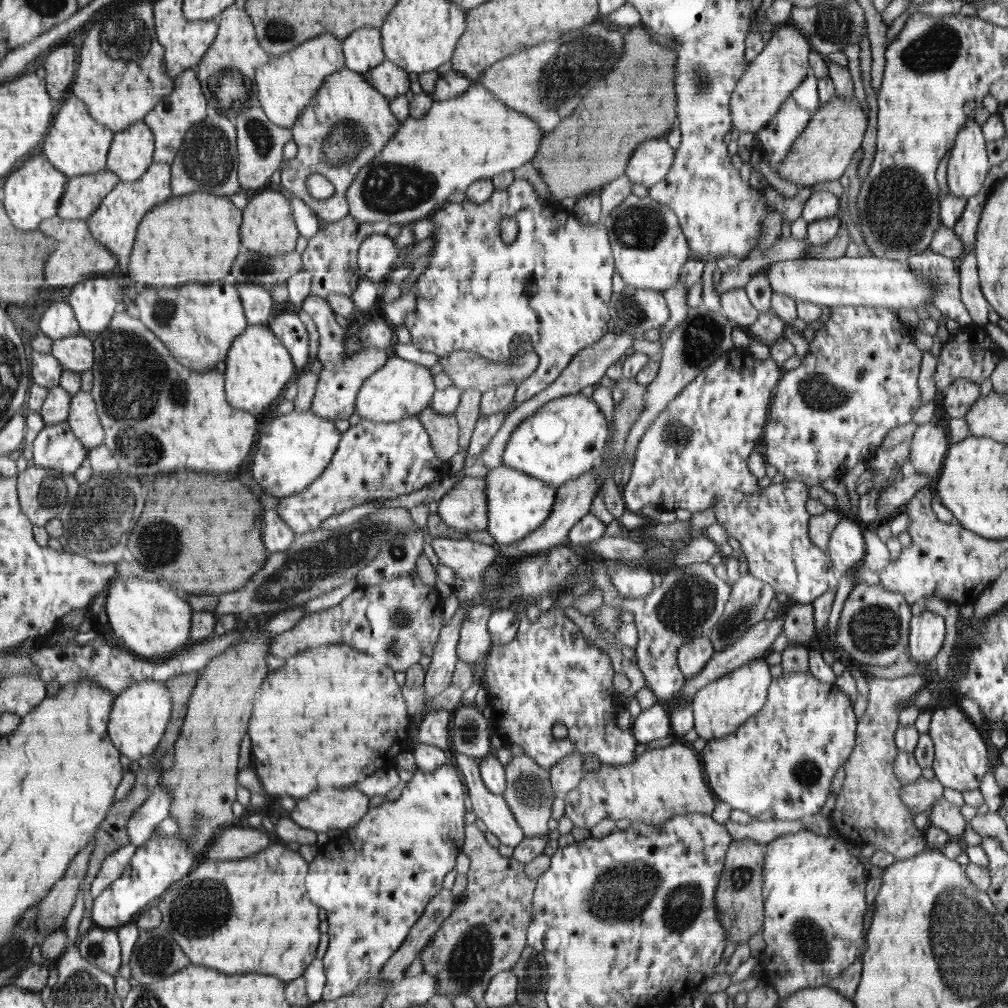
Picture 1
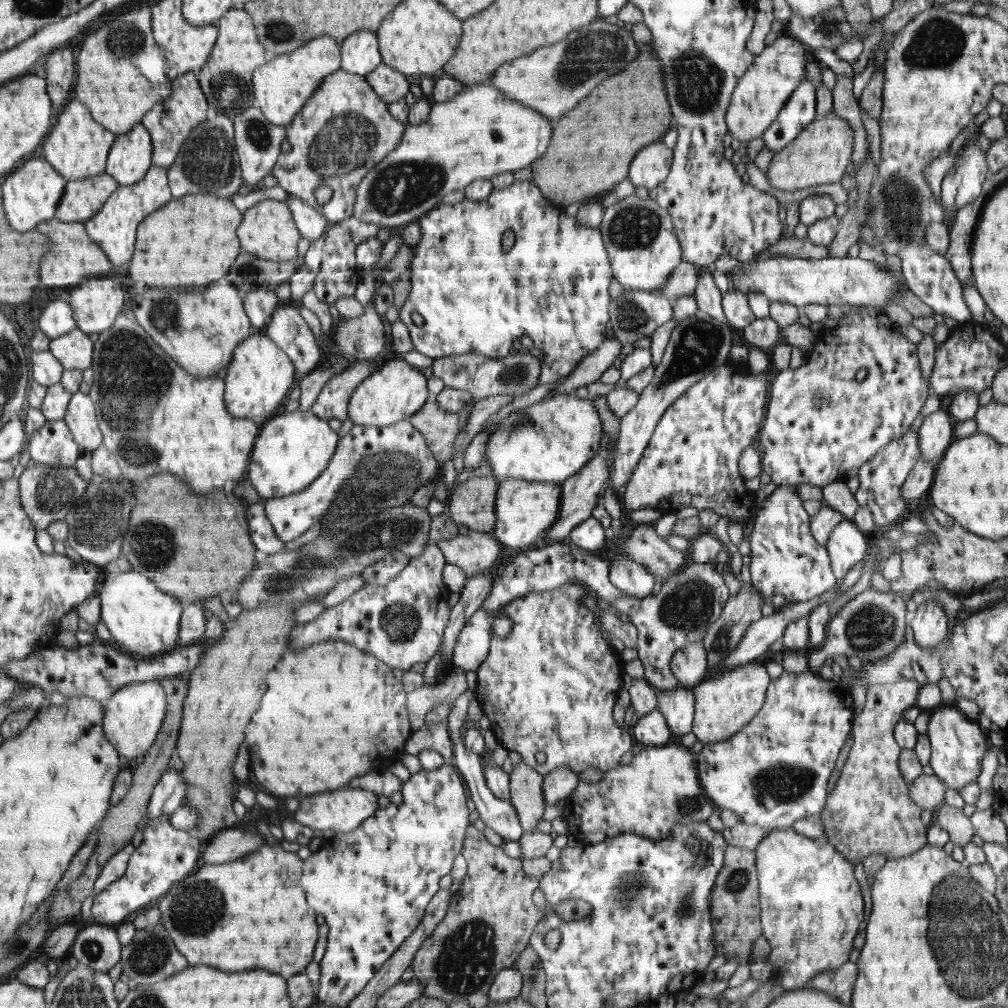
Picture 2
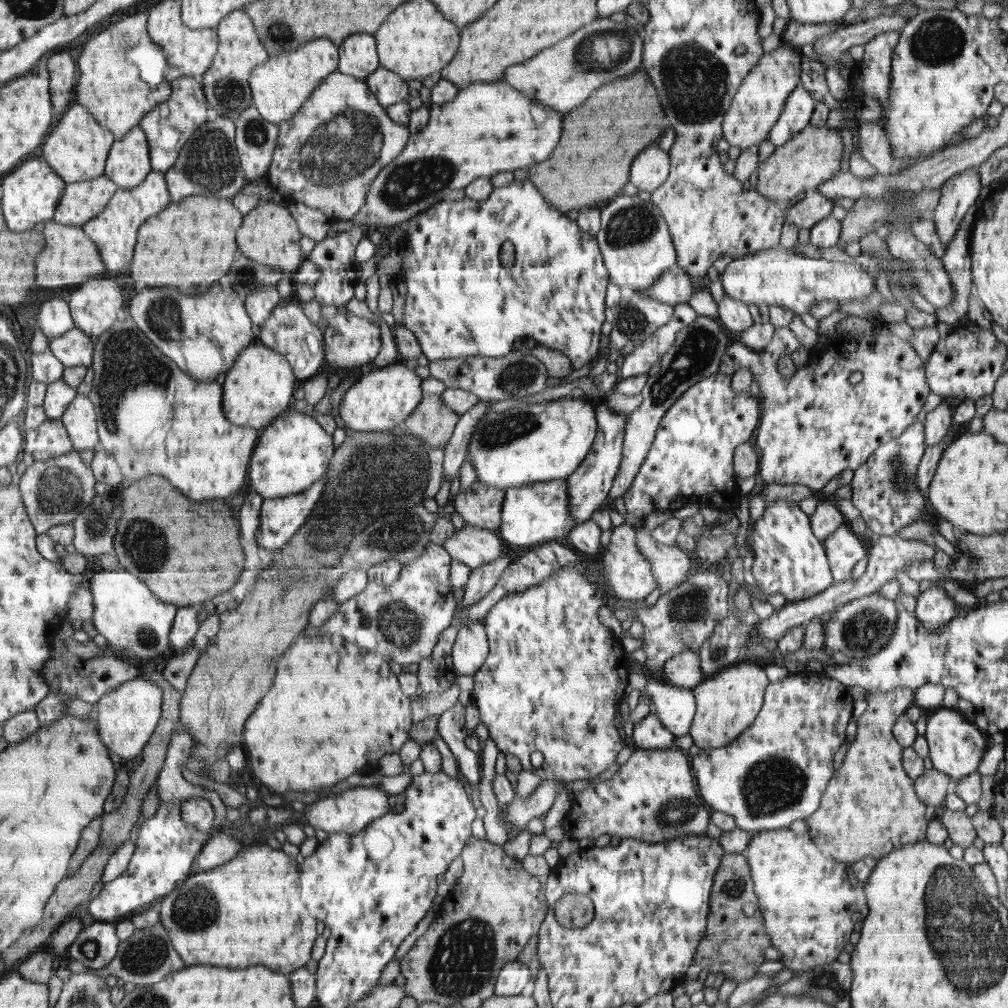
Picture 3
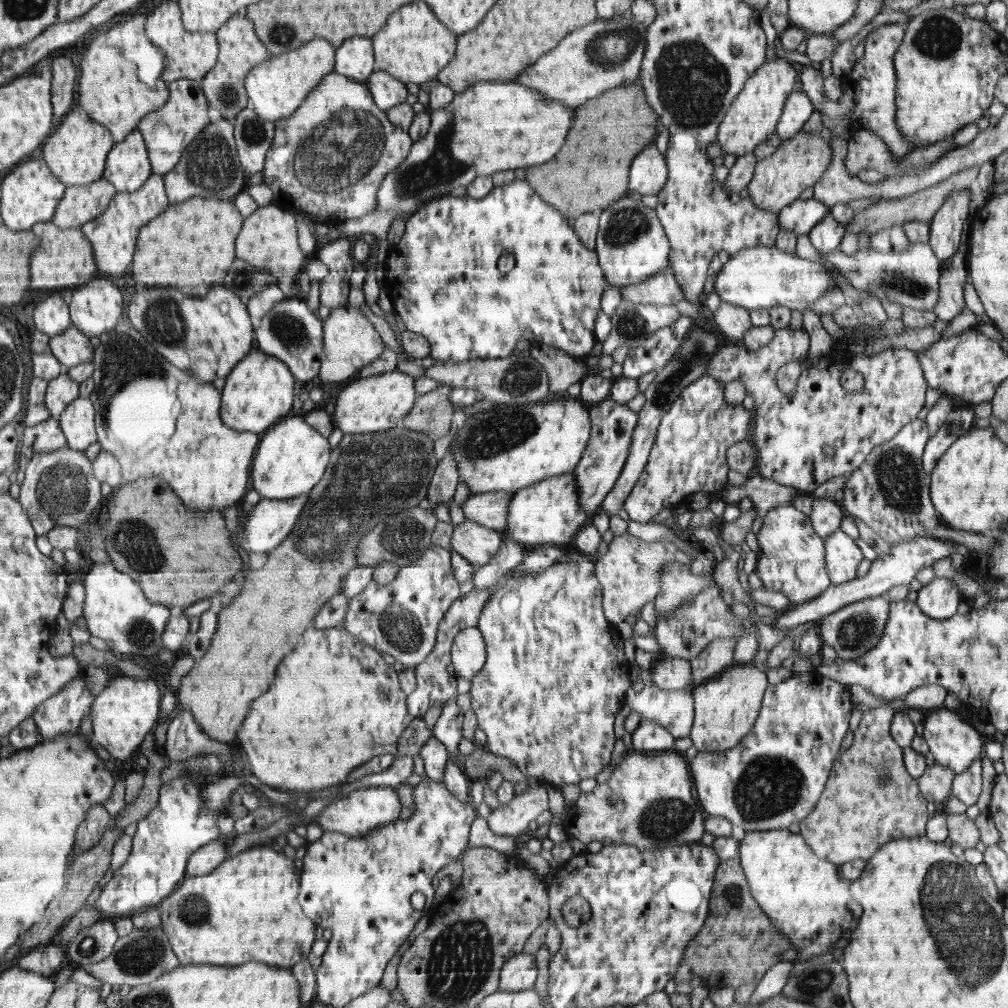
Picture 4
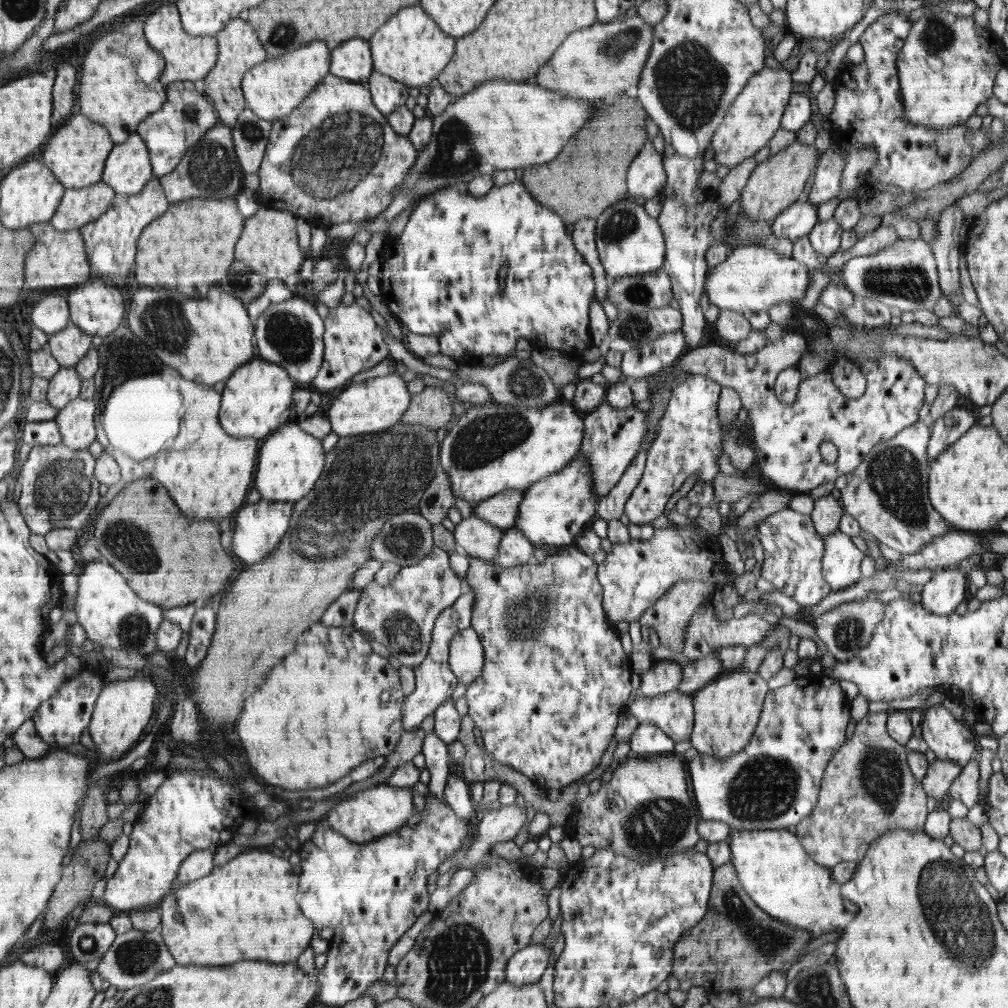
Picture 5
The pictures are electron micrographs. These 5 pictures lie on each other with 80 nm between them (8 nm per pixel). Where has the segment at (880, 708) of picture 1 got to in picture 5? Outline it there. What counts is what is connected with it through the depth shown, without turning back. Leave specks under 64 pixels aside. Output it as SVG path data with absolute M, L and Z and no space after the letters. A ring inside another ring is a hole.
M888 710L871 712L856 724L855 732L828 761L820 783L816 806L796 825L795 835L809 858L822 866L833 867L843 862L859 862L864 858L869 844L876 837L894 829L923 831L928 814L927 794L907 763L908 747L896 743L887 730Z

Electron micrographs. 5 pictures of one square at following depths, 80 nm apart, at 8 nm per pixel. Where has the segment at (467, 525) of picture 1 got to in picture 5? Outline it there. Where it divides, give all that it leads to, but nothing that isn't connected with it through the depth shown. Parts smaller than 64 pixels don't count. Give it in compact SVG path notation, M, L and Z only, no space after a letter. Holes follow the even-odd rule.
M506 491L475 504L472 506L471 514L484 522L496 525L496 528L508 530L516 524L522 500L524 500L524 491Z

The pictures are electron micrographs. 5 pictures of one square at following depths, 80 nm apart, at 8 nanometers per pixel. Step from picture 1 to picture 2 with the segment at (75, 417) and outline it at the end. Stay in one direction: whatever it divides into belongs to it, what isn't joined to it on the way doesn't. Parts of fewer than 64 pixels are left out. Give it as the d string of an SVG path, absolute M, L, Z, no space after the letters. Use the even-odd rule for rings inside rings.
M80 390L74 393L64 419L81 451L94 452L102 446L102 433L98 429L94 402L89 393Z

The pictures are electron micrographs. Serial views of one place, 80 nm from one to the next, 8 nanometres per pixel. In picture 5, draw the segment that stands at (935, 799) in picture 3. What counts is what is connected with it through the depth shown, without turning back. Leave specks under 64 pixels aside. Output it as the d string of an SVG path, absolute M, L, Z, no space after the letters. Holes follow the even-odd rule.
M936 758L929 764L926 776L921 780L927 796L934 797L940 802L949 792L952 780L961 773L961 770L962 767L954 761Z

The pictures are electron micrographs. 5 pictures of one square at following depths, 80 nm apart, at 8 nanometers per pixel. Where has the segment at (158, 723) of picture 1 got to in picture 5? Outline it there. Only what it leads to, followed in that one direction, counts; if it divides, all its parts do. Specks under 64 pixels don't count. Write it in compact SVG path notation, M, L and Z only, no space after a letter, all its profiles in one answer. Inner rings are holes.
M122 679L106 683L100 691L95 704L94 714L91 716L90 736L95 748L103 755L103 759L118 760L140 740L148 720L154 712L156 700L156 686L153 682L136 679Z

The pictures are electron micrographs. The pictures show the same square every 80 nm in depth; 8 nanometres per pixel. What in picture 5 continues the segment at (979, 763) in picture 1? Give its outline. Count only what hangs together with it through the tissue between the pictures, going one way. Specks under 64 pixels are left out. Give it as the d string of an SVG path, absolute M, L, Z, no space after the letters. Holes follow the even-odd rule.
M940 704L927 707L921 720L922 737L940 760L966 766L978 748L977 736L964 721L958 721Z

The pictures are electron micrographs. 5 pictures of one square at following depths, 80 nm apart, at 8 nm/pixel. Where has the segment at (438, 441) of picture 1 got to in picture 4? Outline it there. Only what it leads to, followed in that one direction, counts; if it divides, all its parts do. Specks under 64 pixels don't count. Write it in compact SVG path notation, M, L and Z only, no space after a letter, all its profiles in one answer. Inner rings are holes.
M434 389L418 396L414 408L402 420L401 425L408 430L424 433L431 437L432 440L436 440L437 436L446 437L448 430L450 430L450 424L452 424L452 416L454 416L454 410L452 410L450 400L440 394L440 389Z

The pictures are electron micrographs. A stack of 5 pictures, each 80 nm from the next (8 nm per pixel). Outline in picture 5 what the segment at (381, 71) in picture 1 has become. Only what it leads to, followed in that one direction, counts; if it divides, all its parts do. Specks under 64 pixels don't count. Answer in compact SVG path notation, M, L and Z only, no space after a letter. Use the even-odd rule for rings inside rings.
M374 70L365 85L370 88L375 108L380 110L384 117L406 104L408 88L390 76L380 74Z

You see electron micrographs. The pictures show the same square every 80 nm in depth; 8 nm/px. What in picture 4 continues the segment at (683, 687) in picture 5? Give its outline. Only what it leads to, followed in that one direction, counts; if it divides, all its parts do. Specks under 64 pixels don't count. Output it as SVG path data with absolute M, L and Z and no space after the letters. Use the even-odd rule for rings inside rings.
M738 638L715 640L700 652L698 656L689 659L692 671L690 689L736 665L733 660L733 654L737 641Z

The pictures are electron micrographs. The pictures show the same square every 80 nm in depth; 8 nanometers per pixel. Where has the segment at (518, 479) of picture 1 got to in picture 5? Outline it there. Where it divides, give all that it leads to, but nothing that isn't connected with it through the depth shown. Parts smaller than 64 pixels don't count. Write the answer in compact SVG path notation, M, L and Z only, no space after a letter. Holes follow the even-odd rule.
M582 452L562 472L541 479L524 490L524 500L516 517L518 528L533 544L552 544L561 549L570 547L584 531L584 526L597 513L596 496L592 492L592 468Z

